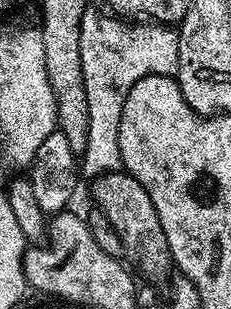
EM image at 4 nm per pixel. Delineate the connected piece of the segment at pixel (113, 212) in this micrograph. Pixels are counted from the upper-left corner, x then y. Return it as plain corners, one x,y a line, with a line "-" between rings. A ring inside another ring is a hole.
124,170
98,176
92,184
93,200
97,203
94,205
100,212
107,214
111,226
115,226
115,234
119,234
123,242
124,259
149,280
168,281
175,265
171,250
167,246
167,234
163,234
159,214
155,214
155,202
151,202
151,194
147,194
147,190
139,186
137,179

